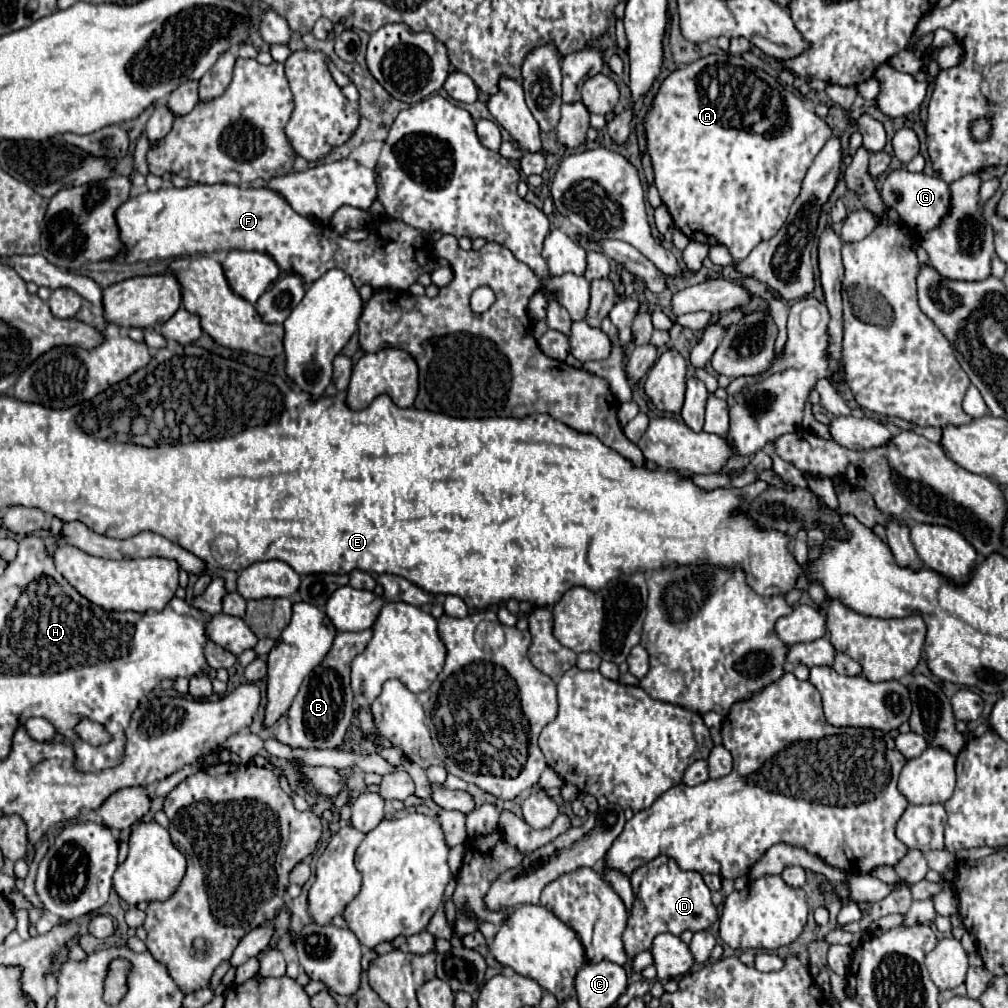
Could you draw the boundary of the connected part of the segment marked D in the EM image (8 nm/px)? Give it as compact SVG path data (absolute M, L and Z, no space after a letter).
M663 854L647 862L641 872L643 878L635 890L635 908L629 914L627 930L623 932L623 944L629 958L649 950L653 946L653 936L659 936L661 932L675 936L681 936L683 930L699 932L707 930L719 918L717 908L711 902L711 892L699 872L685 872L673 858Z

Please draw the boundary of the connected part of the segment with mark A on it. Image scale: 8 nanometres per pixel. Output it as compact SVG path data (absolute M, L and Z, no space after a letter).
M725 52L721 56L713 54L713 56L699 58L697 62L691 62L685 68L679 68L665 78L663 86L659 88L659 92L653 100L653 108L645 118L645 134L647 134L647 150L651 154L653 170L655 170L655 186L661 194L663 204L669 206L675 226L689 240L697 240L697 242L703 242L709 246L723 244L731 252L733 260L737 262L737 260L743 260L745 256L749 256L749 252L761 240L771 240L779 232L779 228L785 224L789 208L801 192L801 182L803 182L807 168L811 166L811 162L815 160L815 156L819 154L819 150L825 146L825 142L831 138L833 132L827 126L827 122L821 120L801 98L797 98L795 94L791 94L783 86L779 86L779 82L775 78L771 78L767 72L763 72L759 68L751 68L749 62L745 62L741 56L731 56Z

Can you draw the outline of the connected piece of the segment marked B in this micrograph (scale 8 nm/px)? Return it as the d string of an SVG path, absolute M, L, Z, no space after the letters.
M371 628L363 632L339 632L335 636L333 648L327 652L325 660L311 670L311 674L303 680L303 686L299 688L299 694L295 696L289 712L287 712L287 724L289 724L289 736L277 736L275 726L275 738L291 748L317 748L317 750L337 750L343 746L343 738L349 730L349 724L353 720L353 690L351 690L351 662L357 654L361 654L371 640Z

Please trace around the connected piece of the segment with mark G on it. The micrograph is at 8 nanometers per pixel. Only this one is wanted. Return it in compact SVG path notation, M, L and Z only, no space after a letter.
M905 168L887 176L881 188L881 196L889 208L897 210L901 222L915 232L929 232L929 228L937 228L937 224L941 224L945 218L945 212L949 212L949 186L937 176L913 174Z

